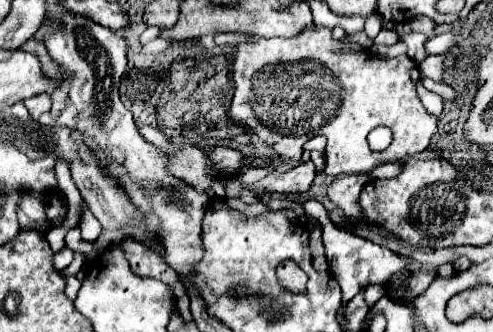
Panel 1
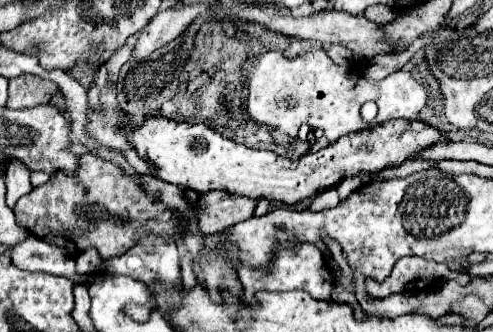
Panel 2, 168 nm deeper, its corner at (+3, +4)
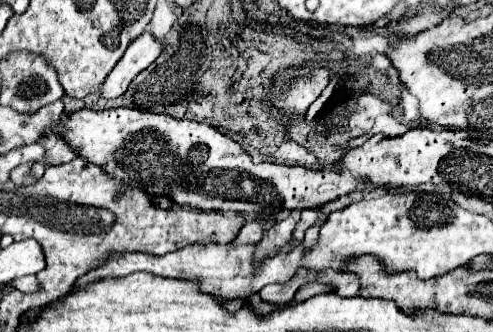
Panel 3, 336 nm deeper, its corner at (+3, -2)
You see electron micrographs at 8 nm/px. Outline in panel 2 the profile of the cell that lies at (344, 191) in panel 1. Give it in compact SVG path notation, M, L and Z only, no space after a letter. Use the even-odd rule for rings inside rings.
M332 187L332 189L324 191L324 193L318 193L318 195L310 201L308 209L310 209L310 211L324 211L324 209L328 209L328 207L336 207L338 203L340 203L338 193L336 193L336 189Z

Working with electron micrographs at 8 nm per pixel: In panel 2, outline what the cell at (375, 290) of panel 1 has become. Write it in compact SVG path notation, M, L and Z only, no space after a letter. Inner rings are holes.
M402 257L382 283L366 279L366 291L372 299L384 299L394 293L418 293L428 289L434 291L450 279L458 281L460 285L468 285L474 277L462 271L452 271L442 263L426 261L422 257Z

